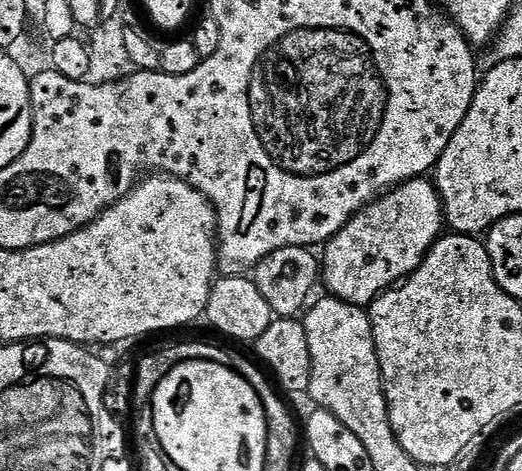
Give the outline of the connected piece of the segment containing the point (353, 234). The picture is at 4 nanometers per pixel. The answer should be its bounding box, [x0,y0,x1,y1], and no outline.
[322,177,445,307]

